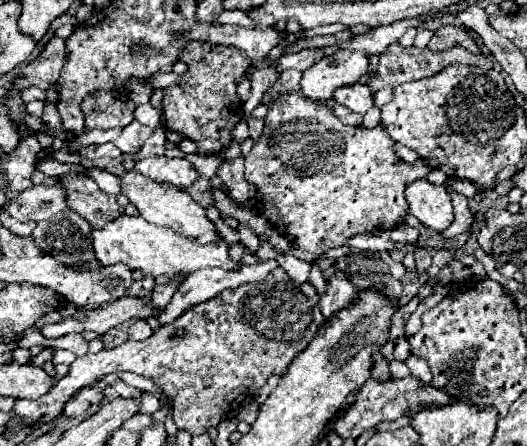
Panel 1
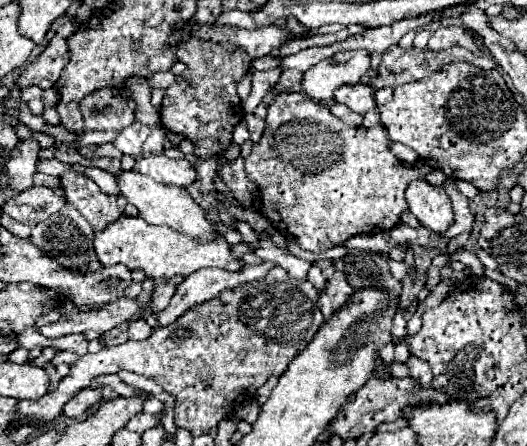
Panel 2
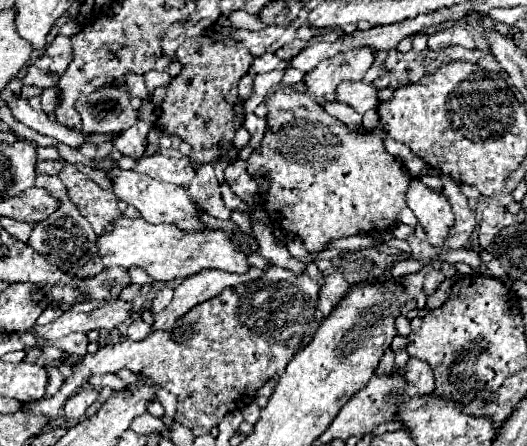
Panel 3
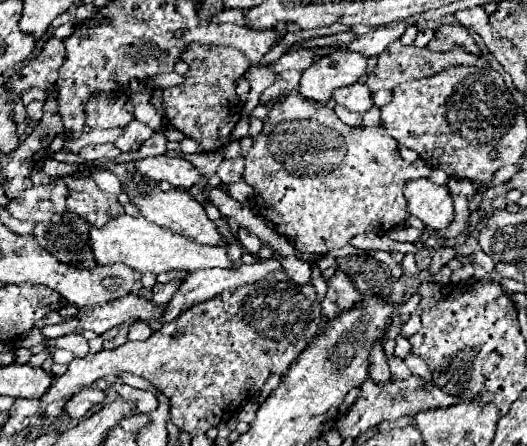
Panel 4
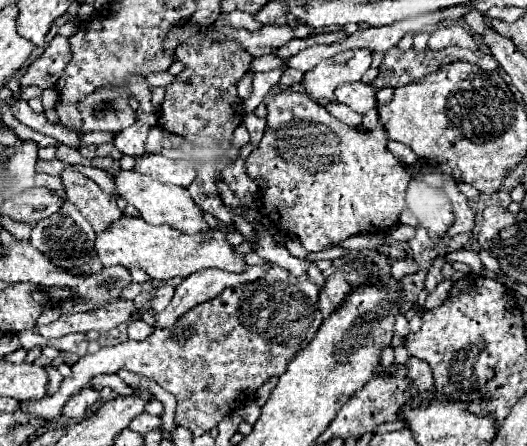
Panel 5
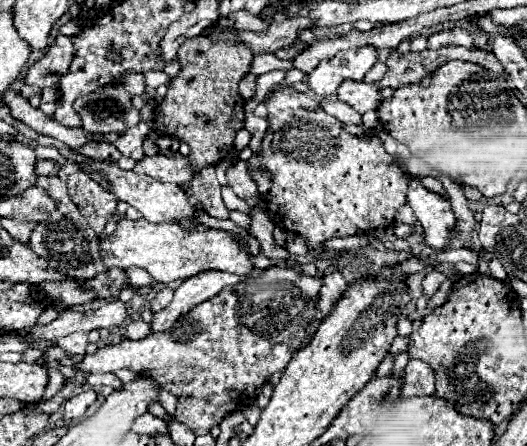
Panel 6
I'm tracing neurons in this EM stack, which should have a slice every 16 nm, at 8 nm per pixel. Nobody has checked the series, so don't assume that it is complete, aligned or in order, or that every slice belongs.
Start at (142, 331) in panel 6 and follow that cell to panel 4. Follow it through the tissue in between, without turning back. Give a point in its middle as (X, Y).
(140, 330)

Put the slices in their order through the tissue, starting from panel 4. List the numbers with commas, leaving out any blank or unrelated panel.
4, 1, 2, 5, 3, 6

